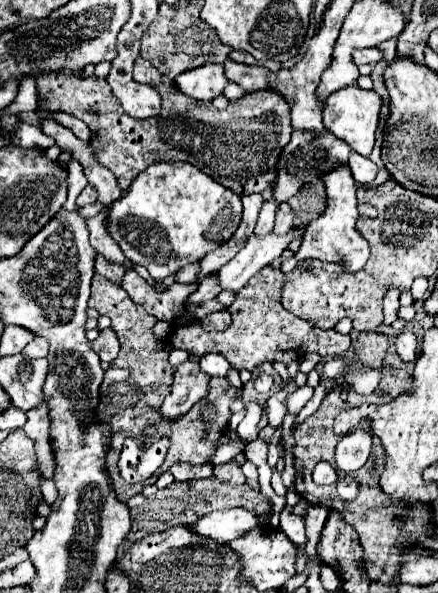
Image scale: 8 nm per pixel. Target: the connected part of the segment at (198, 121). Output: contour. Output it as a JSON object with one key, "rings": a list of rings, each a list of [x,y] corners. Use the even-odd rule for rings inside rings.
{"rings":[[[145,58],[135,62],[133,80],[149,84],[161,94],[159,116],[145,120],[129,118],[113,96],[107,80],[99,76],[87,78],[83,70],[77,70],[77,74],[69,74],[69,70],[41,74],[37,76],[37,90],[41,98],[49,102],[49,110],[67,112],[87,124],[97,162],[115,174],[123,192],[135,176],[153,162],[189,162],[239,196],[261,194],[273,186],[277,178],[277,158],[291,138],[289,104],[277,92],[249,92],[225,110],[217,110],[211,102],[199,102],[181,94],[175,82]],[[95,106],[99,112],[87,116],[87,108]]]}

